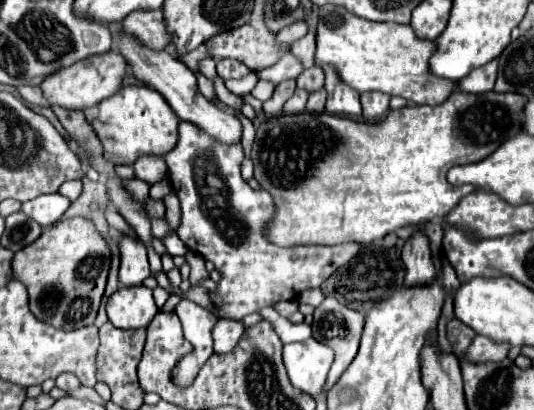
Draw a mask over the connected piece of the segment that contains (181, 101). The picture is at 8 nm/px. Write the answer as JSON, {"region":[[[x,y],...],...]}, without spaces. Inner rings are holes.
{"region":[[[112,28],[114,30],[114,38],[116,38],[116,46],[120,48],[120,54],[126,58],[128,66],[132,68],[134,76],[144,82],[146,86],[154,88],[156,92],[160,92],[164,96],[164,100],[170,104],[170,108],[176,112],[178,118],[194,122],[196,126],[200,126],[202,130],[206,130],[208,134],[212,134],[214,138],[218,138],[224,144],[234,144],[240,140],[242,136],[242,124],[236,116],[230,116],[226,112],[222,112],[218,106],[214,106],[212,102],[208,102],[200,92],[198,92],[198,84],[196,84],[196,76],[194,72],[180,62],[178,58],[170,56],[166,50],[156,52],[150,50],[146,46],[142,46],[136,38],[122,34],[120,28]]]}

